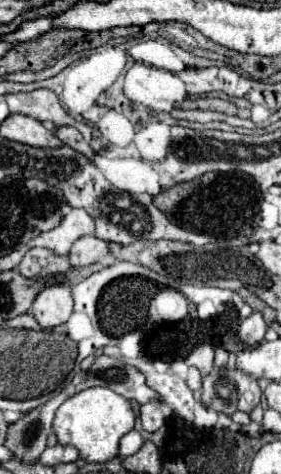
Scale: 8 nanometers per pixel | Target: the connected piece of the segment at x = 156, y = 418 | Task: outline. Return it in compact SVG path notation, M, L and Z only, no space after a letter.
M155 400L141 406L141 416L139 418L141 418L141 424L143 424L145 432L155 432L165 424L165 416L159 408L159 402L155 402Z

